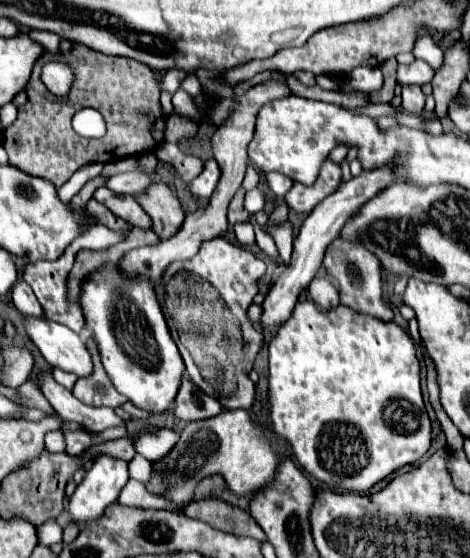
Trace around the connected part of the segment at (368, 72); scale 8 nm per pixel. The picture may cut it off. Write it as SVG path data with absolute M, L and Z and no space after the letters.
M361 67L355 69L353 73L349 73L349 77L345 77L345 81L337 81L337 77L331 77L337 85L347 85L353 87L355 91L363 91L363 93L371 93L371 91L379 91L383 87L383 75L381 69L373 69L373 67Z

